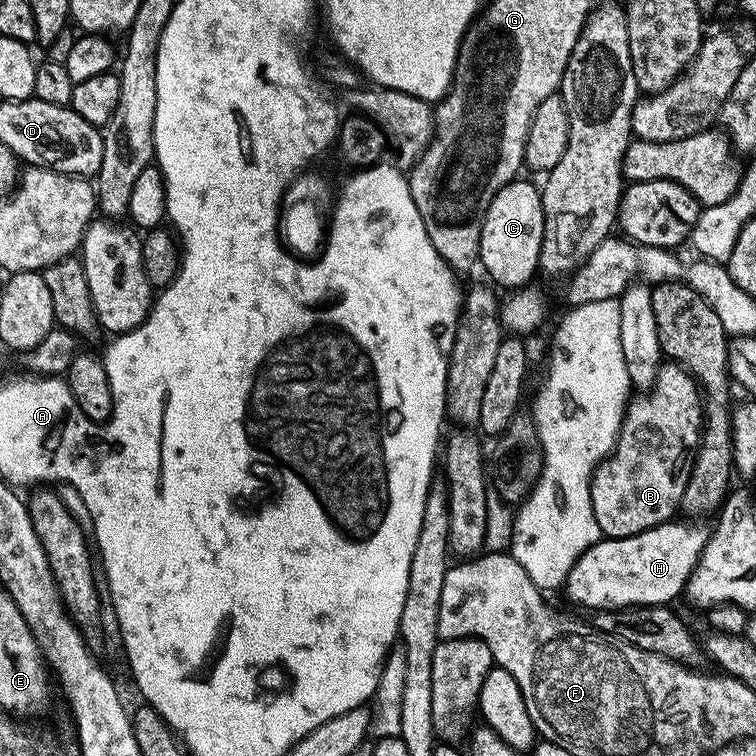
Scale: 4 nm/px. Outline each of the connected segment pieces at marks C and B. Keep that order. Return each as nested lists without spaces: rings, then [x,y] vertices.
[[[525,178],[511,180],[490,202],[482,222],[479,267],[488,271],[487,279],[501,289],[525,287],[540,267],[540,251],[544,237],[544,211],[541,189]]]
[[[661,363],[650,391],[629,399],[616,448],[592,475],[594,518],[605,537],[617,540],[642,534],[677,515],[703,426],[700,385],[680,364]]]

